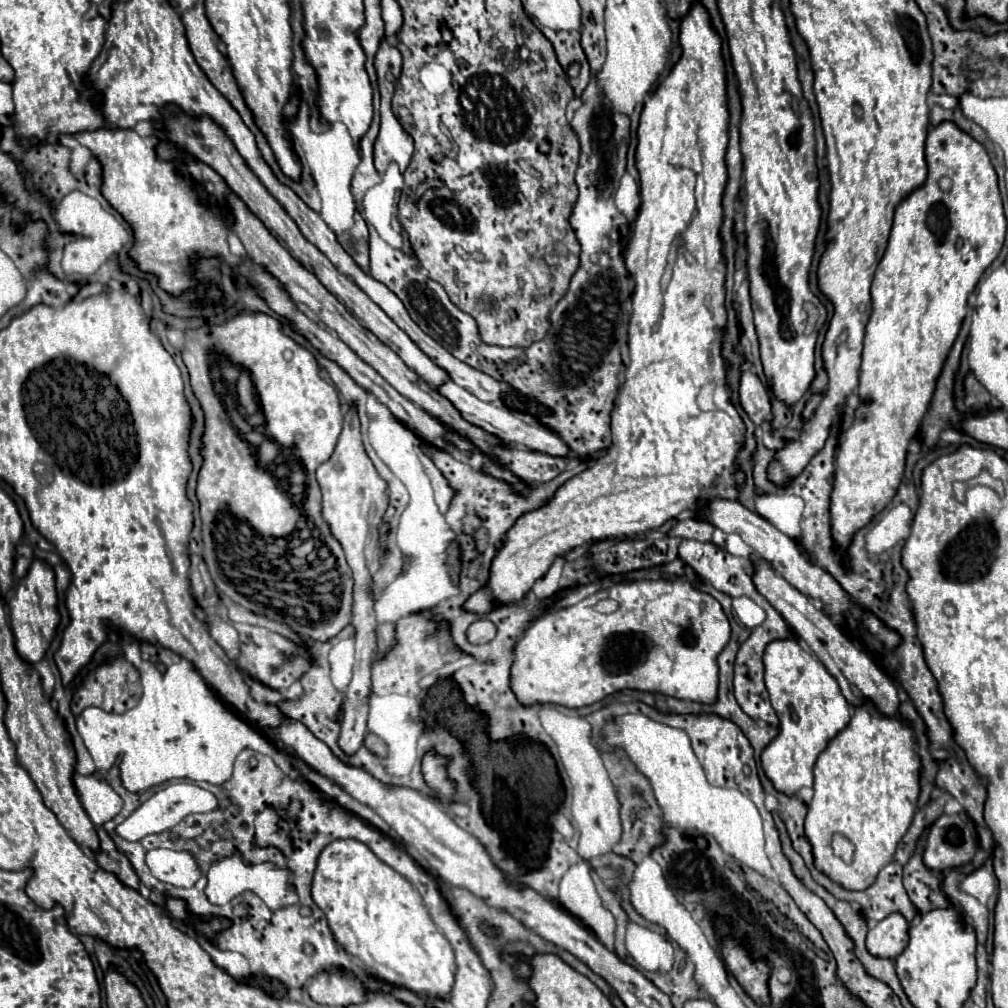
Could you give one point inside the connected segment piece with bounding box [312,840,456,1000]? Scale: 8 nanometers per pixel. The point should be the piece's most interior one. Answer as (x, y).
(374, 913)

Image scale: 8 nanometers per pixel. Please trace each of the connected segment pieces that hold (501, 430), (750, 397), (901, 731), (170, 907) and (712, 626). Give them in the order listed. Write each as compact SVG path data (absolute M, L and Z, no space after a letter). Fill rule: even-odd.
M454 382L442 384L442 386L438 388L438 392L440 392L442 396L446 396L446 398L460 410L460 414L464 416L464 420L468 420L468 422L472 422L472 424L484 428L486 432L492 432L492 434L500 436L500 438L502 438L504 442L508 442L508 444L524 444L524 446L528 446L528 448L532 448L532 450L536 450L536 452L544 452L544 454L550 454L550 456L566 456L566 454L568 454L568 446L566 446L566 442L564 442L560 436L556 436L556 434L552 434L552 432L546 432L546 430L542 430L542 428L538 428L538 426L532 426L532 424L522 422L520 418L512 416L512 412L510 412L508 408L500 408L500 406L496 406L496 404L478 400L478 398L472 396L466 388L460 388L460 386L454 384Z
M748 362L742 366L742 370L744 370L742 382L740 382L742 408L748 412L748 416L752 418L752 422L756 426L760 426L762 422L772 422L774 420L772 404L770 404L770 396L768 396L764 384L760 382L758 376L754 376L750 372L750 364Z
M866 700L862 706L854 706L850 722L836 734L836 738L830 740L828 748L818 756L814 766L814 798L808 806L804 828L814 850L816 868L826 872L834 882L842 884L848 890L868 888L876 880L880 868L892 860L898 842L914 818L920 796L920 772L922 760L916 752L916 740L910 722L900 714L882 714L870 700ZM832 834L842 834L856 846L852 864L846 864L842 858L834 856L830 846Z
M168 898L168 900L166 900L166 910L168 910L178 922L188 922L188 916L186 916L186 904L184 904L182 900Z
M634 580L634 582L618 582L614 586L610 586L608 590L598 590L596 594L584 598L582 602L568 606L568 608L560 608L554 612L546 612L544 616L540 616L540 620L536 620L532 624L532 628L528 628L528 632L522 636L522 640L516 644L516 658L512 664L512 690L516 692L516 698L522 704L560 704L560 706L568 706L568 708L580 708L580 706L588 706L594 702L600 702L604 696L614 694L618 690L644 690L644 692L662 692L680 700L694 700L694 702L704 702L704 704L712 704L712 700L716 700L716 684L718 684L718 668L716 668L716 656L722 652L722 648L728 644L730 640L730 622L720 606L720 602L716 598L712 598L710 594L704 594L696 588L690 586L690 582L678 582L678 580ZM602 598L614 598L620 602L620 608L612 614L600 614L594 610L596 602L600 602Z

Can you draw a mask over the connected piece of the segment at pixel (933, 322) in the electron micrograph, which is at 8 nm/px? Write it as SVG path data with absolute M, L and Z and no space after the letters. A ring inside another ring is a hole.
M940 122L928 132L926 162L928 178L924 186L908 194L896 208L890 240L872 282L872 316L864 336L858 386L860 398L852 424L846 430L846 440L836 454L836 476L830 498L832 538L842 552L848 548L852 536L892 502L904 474L908 442L920 430L922 418L930 408L944 360L968 312L968 296L974 292L984 270L1000 254L1006 238L1006 218L996 172L980 142L960 130L954 122ZM944 176L952 180L948 192L942 192L938 186Z

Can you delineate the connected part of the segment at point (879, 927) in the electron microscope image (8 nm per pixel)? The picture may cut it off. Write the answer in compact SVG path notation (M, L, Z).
M894 912L880 920L866 938L868 952L880 958L896 958L908 944L908 922L902 914Z

